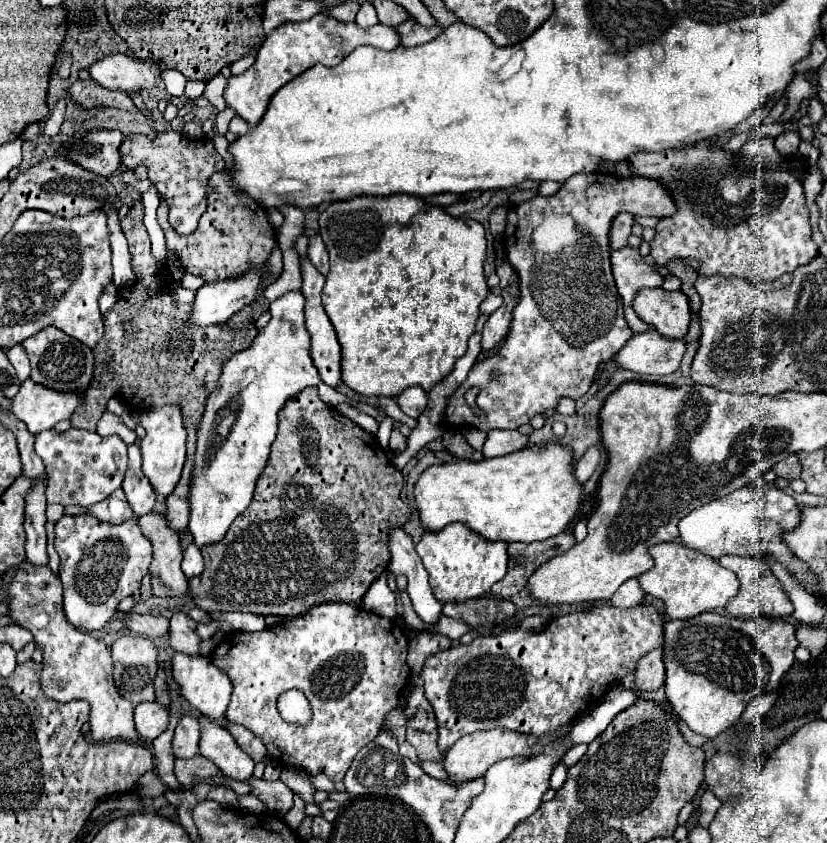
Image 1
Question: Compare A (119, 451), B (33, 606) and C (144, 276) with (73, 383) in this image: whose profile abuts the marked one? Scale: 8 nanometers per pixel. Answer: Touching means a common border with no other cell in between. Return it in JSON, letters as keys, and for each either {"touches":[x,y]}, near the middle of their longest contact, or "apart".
{"A":"apart","B":"apart","C":{"touches":[90,382]}}

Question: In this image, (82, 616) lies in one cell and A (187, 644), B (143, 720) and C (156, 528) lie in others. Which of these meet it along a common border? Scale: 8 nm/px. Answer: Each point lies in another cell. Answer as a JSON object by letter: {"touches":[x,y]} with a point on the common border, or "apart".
{"A":"apart","B":"apart","C":{"touches":[150,543]}}

